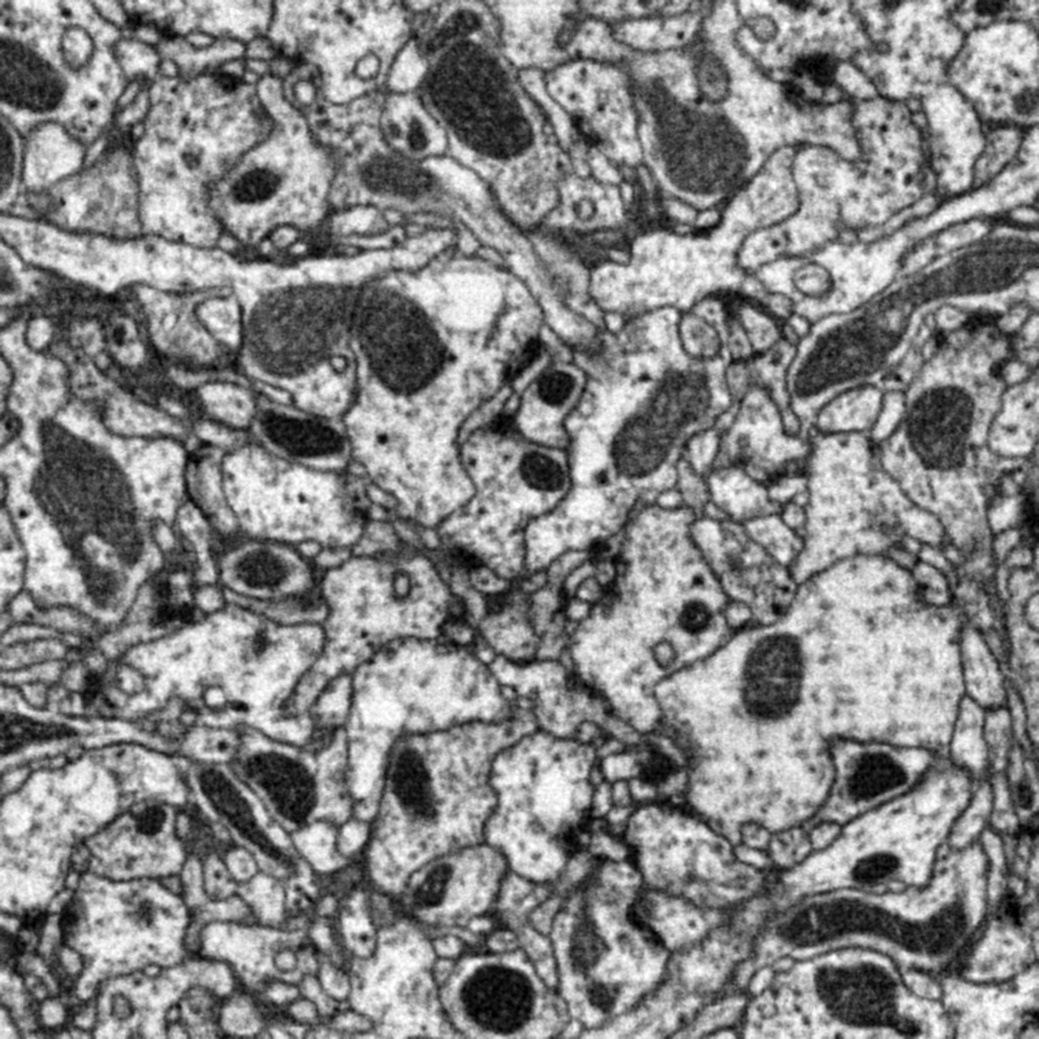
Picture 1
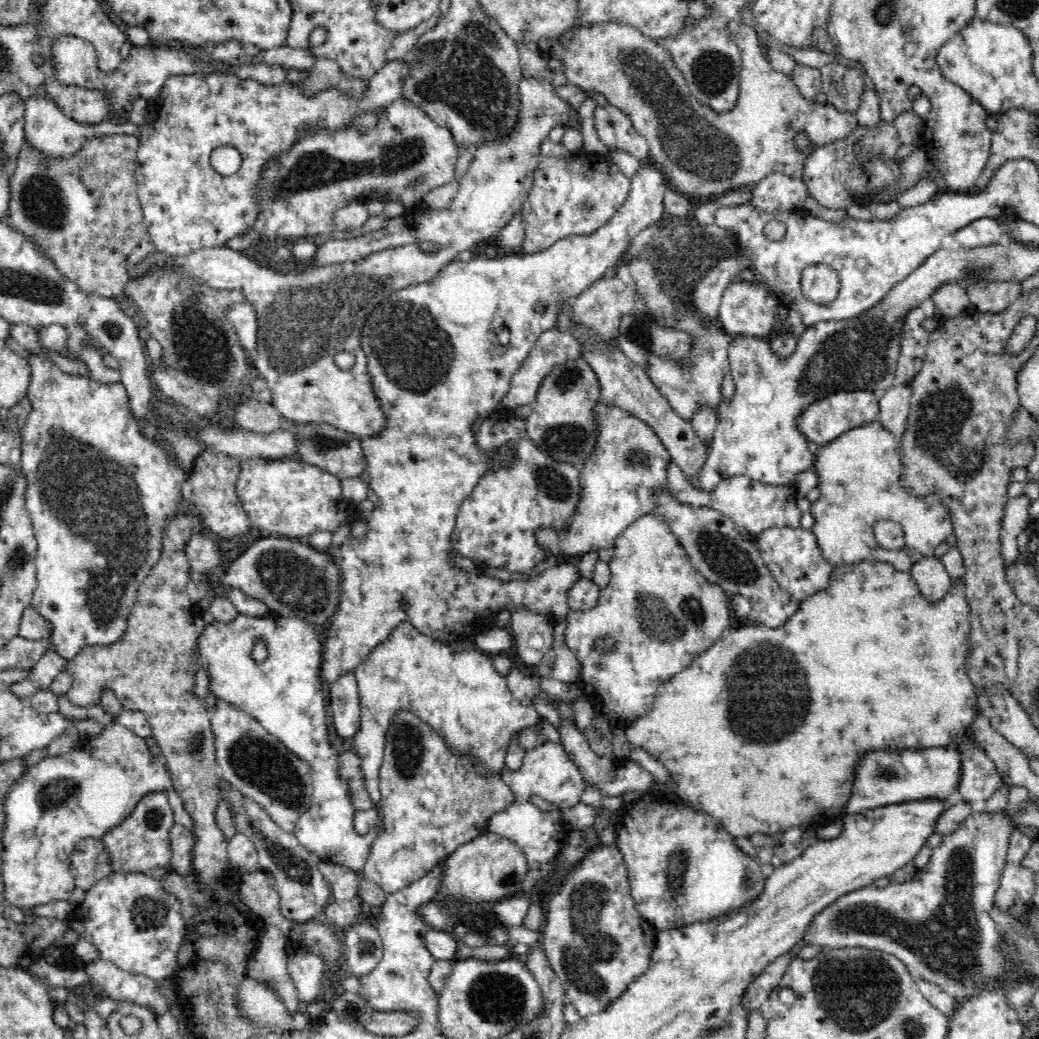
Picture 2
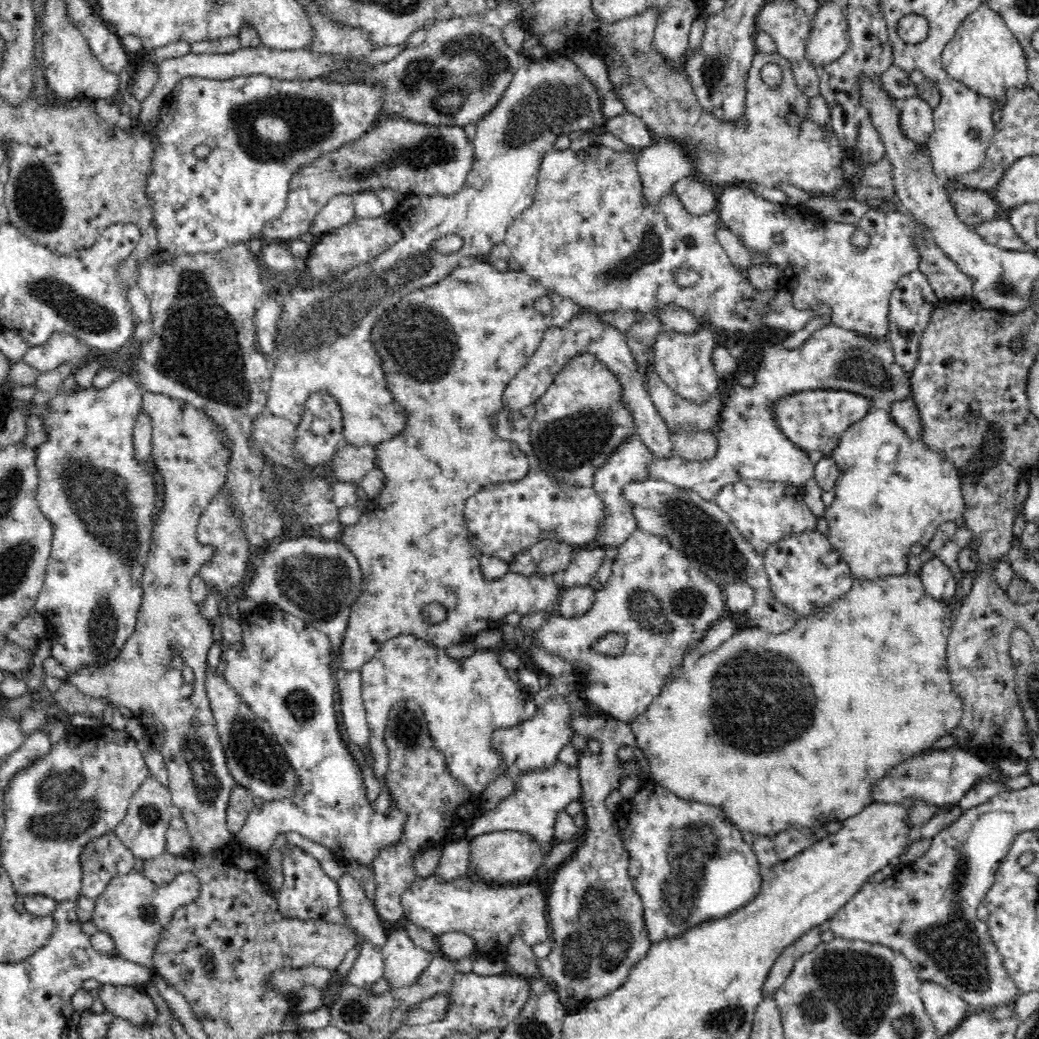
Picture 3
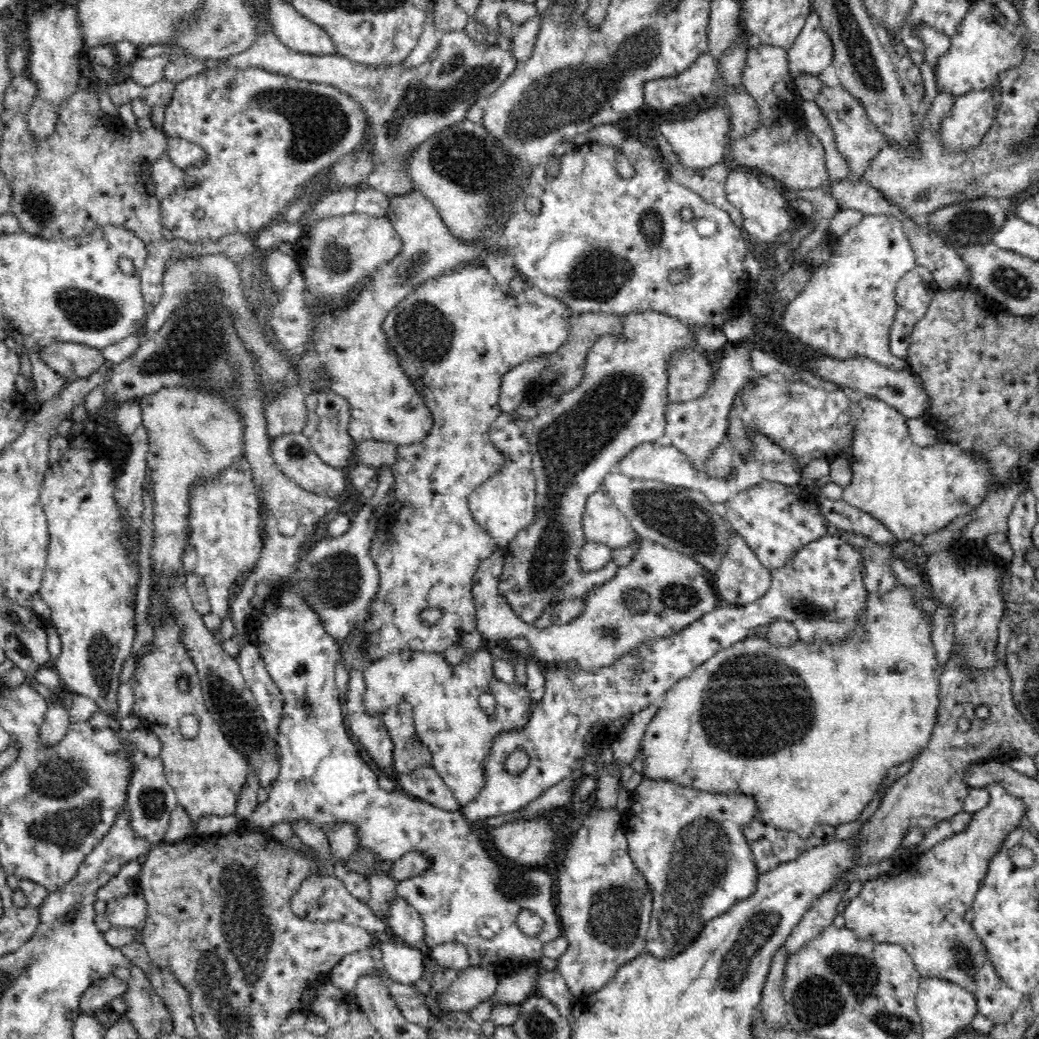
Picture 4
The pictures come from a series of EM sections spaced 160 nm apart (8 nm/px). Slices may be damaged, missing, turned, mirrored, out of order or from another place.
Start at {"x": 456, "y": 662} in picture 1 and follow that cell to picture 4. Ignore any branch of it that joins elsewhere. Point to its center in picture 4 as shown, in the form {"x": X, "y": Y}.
{"x": 449, "y": 720}

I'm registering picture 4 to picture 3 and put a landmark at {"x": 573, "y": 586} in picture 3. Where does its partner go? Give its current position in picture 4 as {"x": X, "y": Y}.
{"x": 573, "y": 586}

